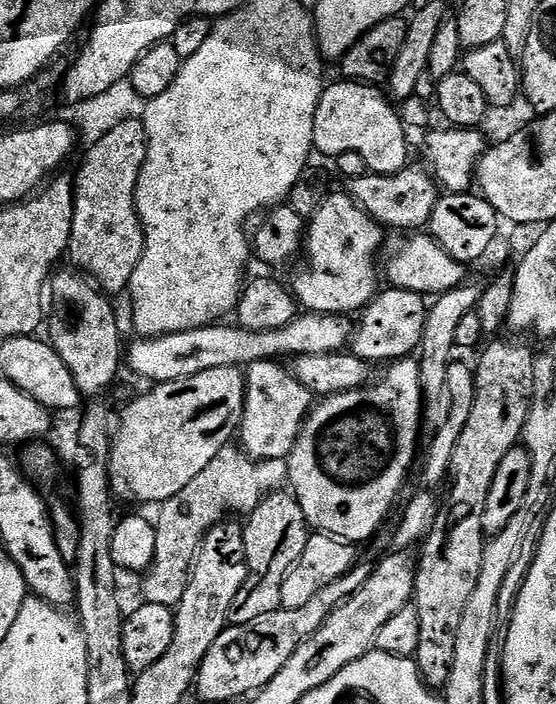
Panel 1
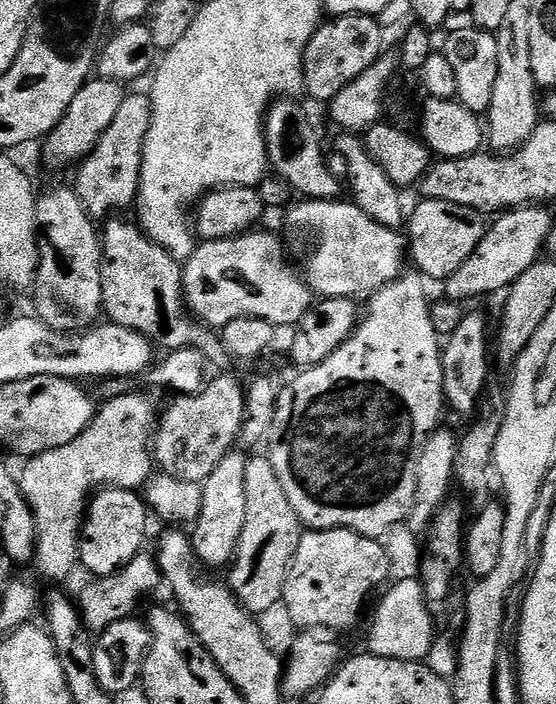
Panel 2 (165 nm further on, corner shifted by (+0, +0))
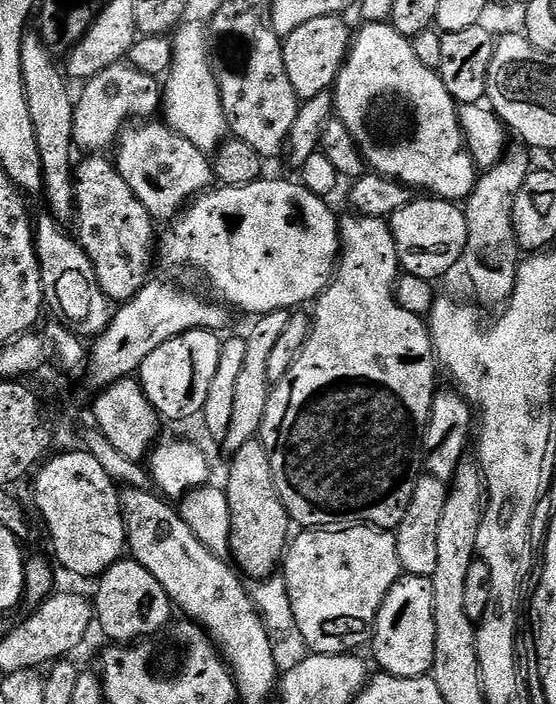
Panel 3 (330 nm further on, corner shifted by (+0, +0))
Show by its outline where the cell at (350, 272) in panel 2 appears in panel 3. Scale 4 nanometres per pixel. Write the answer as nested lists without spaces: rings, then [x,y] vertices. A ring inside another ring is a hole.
[[[261,178],[237,188],[231,186],[213,187],[211,190],[197,196],[187,208],[183,209],[175,221],[167,225],[168,233],[165,236],[163,233],[162,236],[164,252],[168,255],[170,263],[185,264],[188,268],[197,268],[208,279],[209,286],[221,296],[217,297],[225,305],[231,306],[233,309],[235,309],[234,307],[241,308],[244,312],[252,312],[251,315],[253,317],[264,316],[266,313],[273,312],[274,310],[296,310],[301,306],[311,305],[316,297],[332,283],[342,247],[340,243],[340,220],[338,216],[332,213],[332,208],[328,205],[329,201],[325,197],[318,194],[310,194],[310,190],[306,190],[304,185],[299,182],[291,184],[288,180],[268,179]]]

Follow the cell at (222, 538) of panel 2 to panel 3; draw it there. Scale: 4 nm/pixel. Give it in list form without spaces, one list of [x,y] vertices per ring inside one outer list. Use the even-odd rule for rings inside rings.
[[[274,310],[264,316],[257,316],[251,322],[252,329],[246,332],[246,358],[242,371],[238,377],[236,396],[234,397],[234,411],[230,417],[230,430],[226,430],[226,438],[222,442],[228,454],[242,450],[246,442],[257,439],[260,427],[266,414],[266,402],[270,385],[266,374],[266,365],[270,362],[270,353],[274,350],[274,342],[283,333],[286,322],[290,322],[292,312],[288,310]]]

